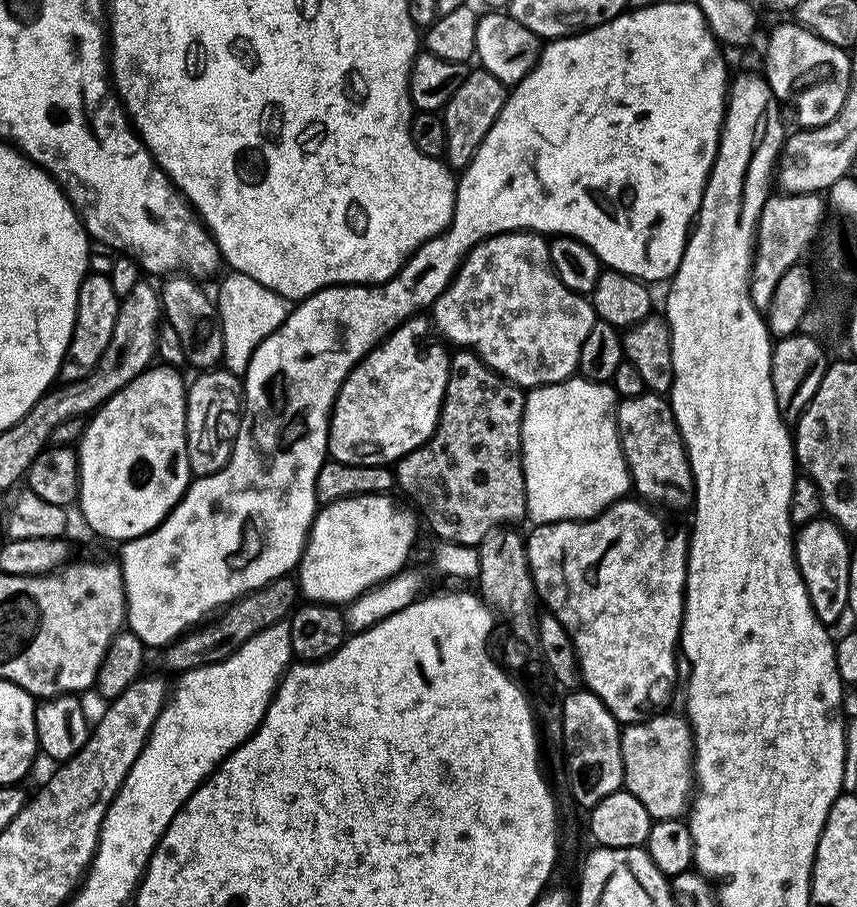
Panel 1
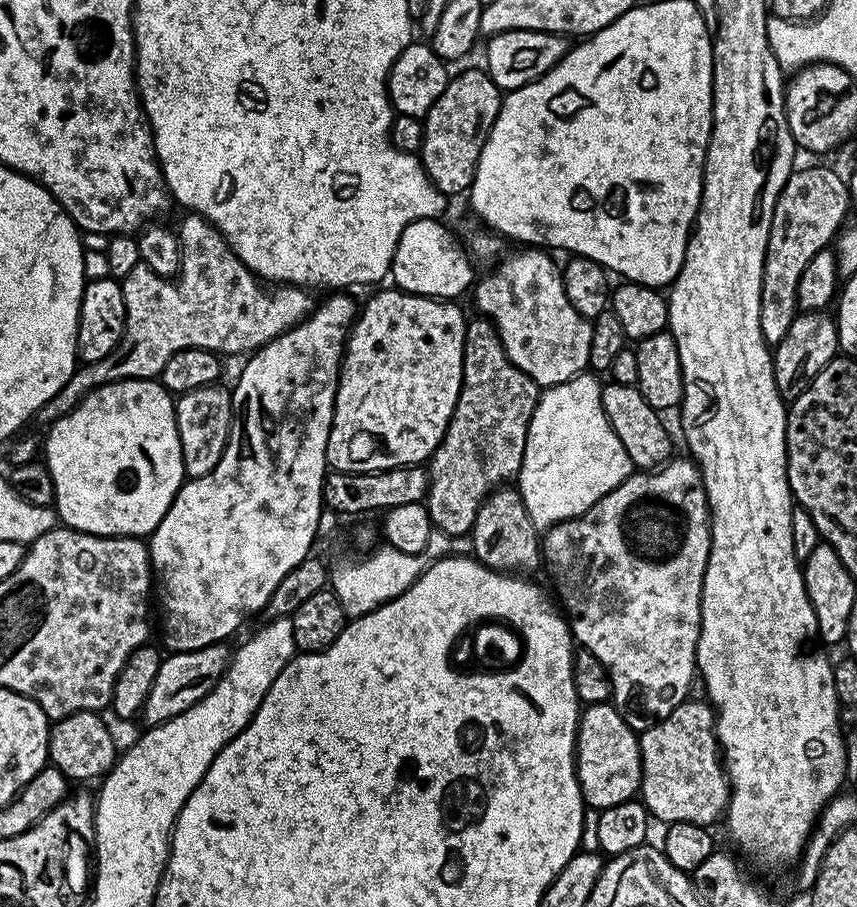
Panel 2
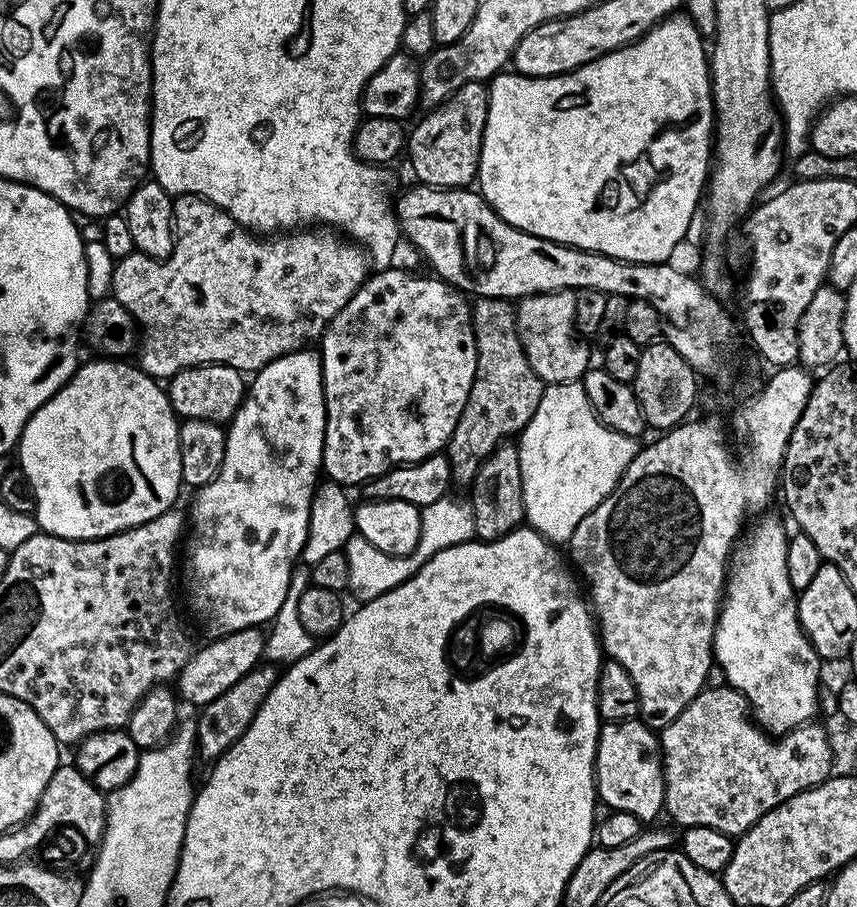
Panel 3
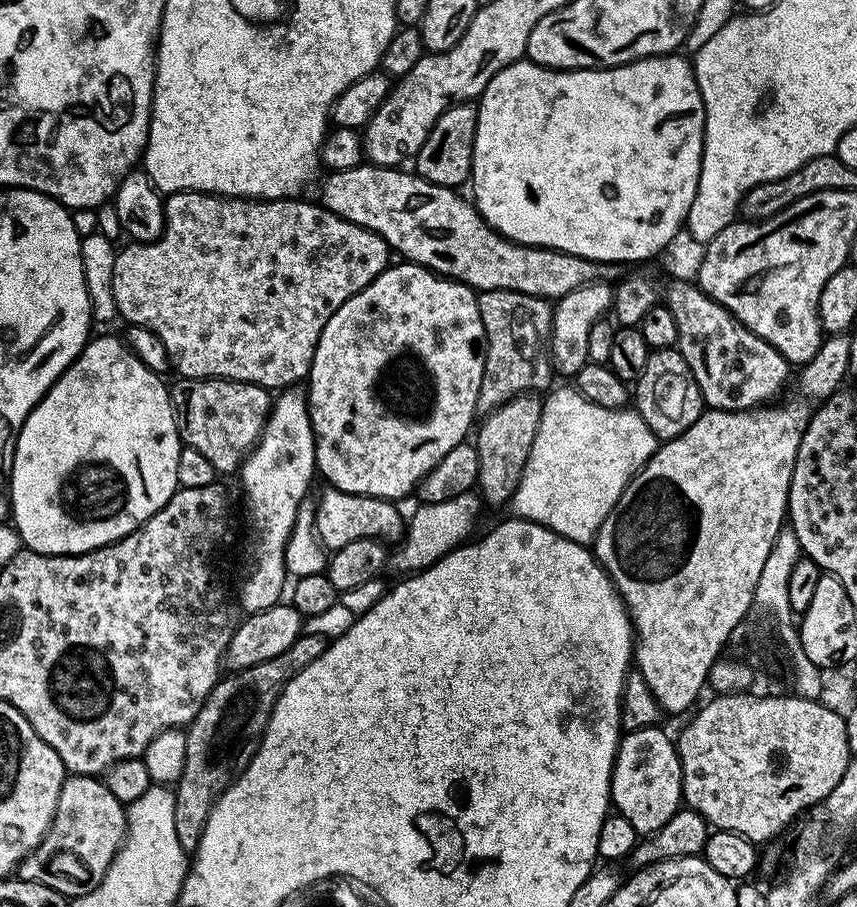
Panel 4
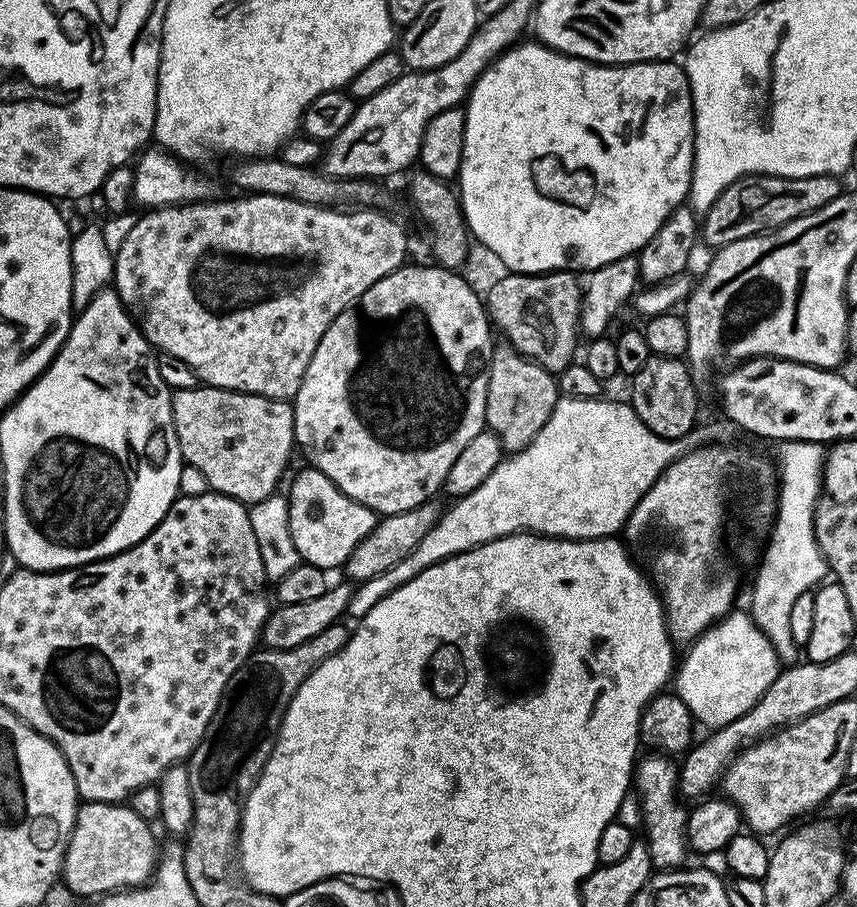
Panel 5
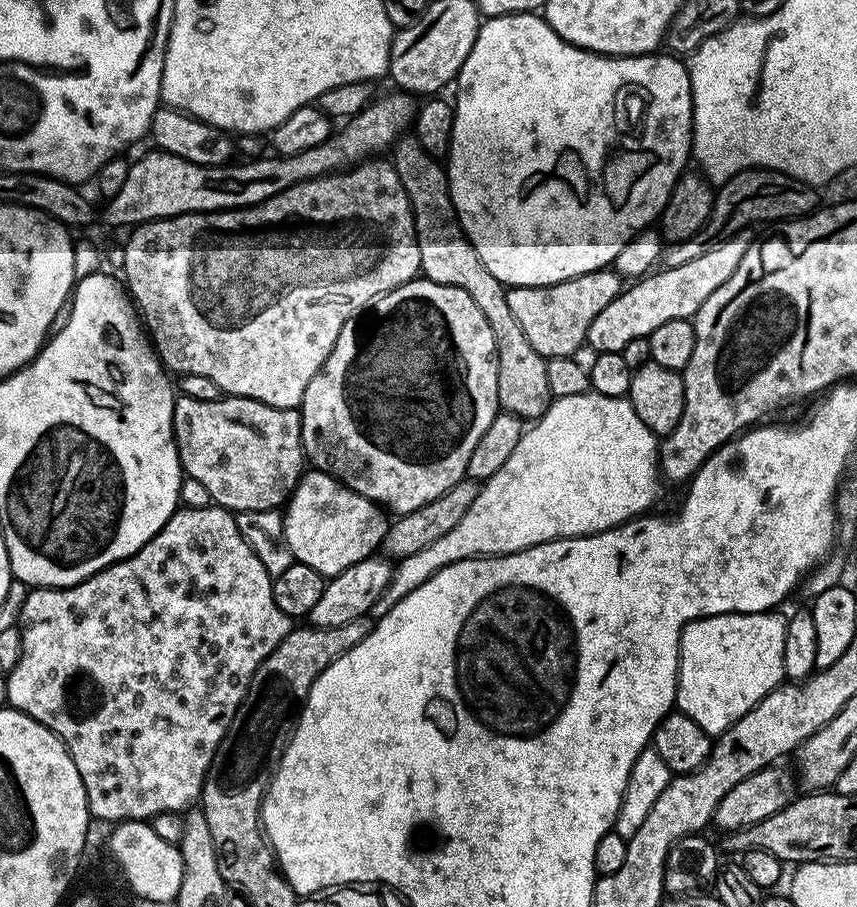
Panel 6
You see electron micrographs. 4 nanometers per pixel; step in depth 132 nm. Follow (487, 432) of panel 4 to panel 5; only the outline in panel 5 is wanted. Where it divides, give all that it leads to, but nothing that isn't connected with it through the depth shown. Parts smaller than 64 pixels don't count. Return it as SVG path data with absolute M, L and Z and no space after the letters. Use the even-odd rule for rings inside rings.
M507 342L495 345L488 367L484 423L487 431L492 432L498 442L502 442L505 453L515 454L530 446L530 442L538 438L538 430L546 426L554 406L561 398L558 380L553 373L515 352Z

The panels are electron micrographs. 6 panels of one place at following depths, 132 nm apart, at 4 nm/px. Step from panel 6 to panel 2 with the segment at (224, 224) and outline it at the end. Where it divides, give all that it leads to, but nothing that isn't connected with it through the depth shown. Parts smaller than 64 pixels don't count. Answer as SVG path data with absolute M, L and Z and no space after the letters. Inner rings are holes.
M188 214L185 217L180 228L178 227L182 257L181 273L178 277L180 285L176 285L176 282L169 277L154 274L154 270L147 268L144 263L130 270L128 277L122 281L126 302L126 326L122 342L110 354L106 354L106 358L77 367L66 382L66 386L40 407L39 419L51 422L57 420L59 416L70 414L70 410L78 406L78 402L86 393L104 384L117 384L119 380L155 380L166 366L166 362L170 362L170 358L174 358L174 354L182 350L201 348L207 352L223 354L225 357L226 355L243 357L245 354L251 354L257 348L266 347L271 340L290 331L295 324L300 324L311 316L314 307L311 291L295 286L276 286L271 289L273 292L260 288L261 281L256 273L251 272L240 261L238 254L234 254L228 241L213 224L208 223L199 214Z

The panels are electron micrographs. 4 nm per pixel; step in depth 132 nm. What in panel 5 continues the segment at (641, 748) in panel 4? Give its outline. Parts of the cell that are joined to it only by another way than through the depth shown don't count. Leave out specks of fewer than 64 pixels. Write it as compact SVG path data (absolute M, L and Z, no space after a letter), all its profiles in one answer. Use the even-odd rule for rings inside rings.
M648 754L634 768L634 792L638 797L642 817L643 839L648 845L650 862L656 870L675 870L690 856L688 846L688 812L676 801L678 768L664 754Z

